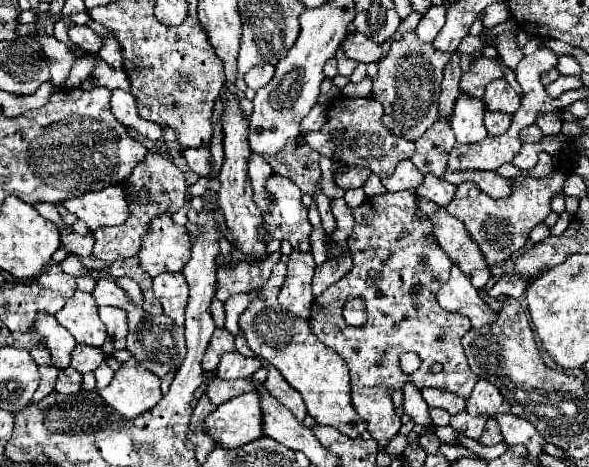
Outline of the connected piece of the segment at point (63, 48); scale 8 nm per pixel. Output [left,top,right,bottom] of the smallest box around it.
[36,36,76,84]

